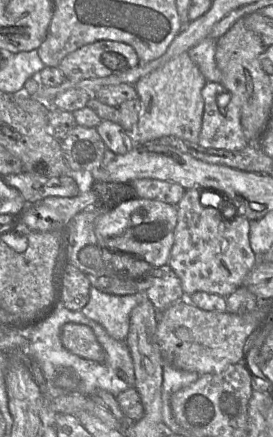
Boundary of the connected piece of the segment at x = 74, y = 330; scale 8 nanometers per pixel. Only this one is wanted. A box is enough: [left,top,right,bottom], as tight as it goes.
[60,323,106,363]

